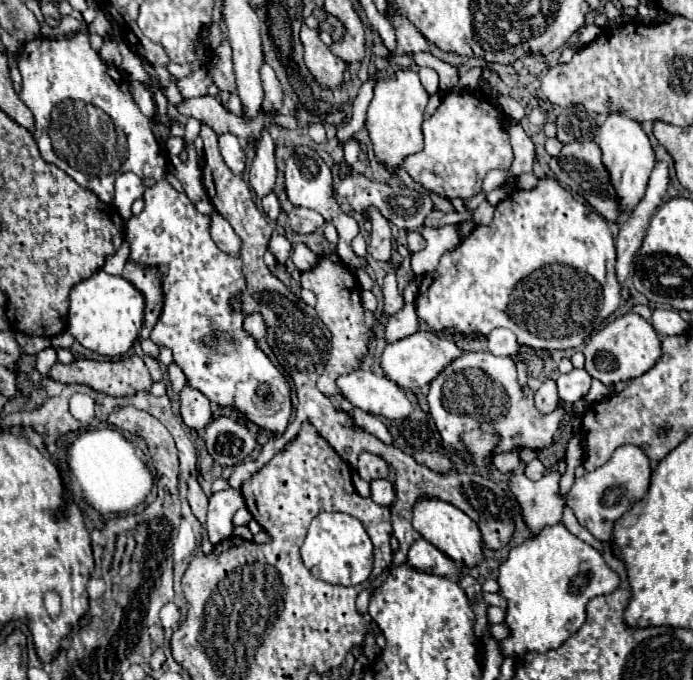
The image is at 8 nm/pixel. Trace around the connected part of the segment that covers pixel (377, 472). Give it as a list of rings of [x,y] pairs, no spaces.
[[[362,452],[362,454],[360,454],[360,460],[358,460],[358,474],[360,474],[366,482],[372,482],[374,478],[388,478],[390,468],[388,468],[388,464],[386,464],[382,458],[378,458],[376,454]]]

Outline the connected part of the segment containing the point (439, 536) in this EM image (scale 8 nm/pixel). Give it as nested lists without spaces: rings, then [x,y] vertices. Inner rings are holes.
[[[418,498],[412,512],[414,512],[412,520],[414,528],[446,556],[454,558],[456,562],[464,562],[466,566],[476,566],[482,560],[482,534],[478,530],[478,524],[462,510],[438,498]]]

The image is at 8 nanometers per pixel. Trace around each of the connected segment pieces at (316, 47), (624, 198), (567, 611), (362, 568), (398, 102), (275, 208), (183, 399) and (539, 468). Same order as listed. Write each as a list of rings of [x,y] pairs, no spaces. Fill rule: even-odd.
[[[302,24],[300,32],[302,44],[304,44],[304,62],[310,74],[318,80],[320,86],[326,88],[336,88],[342,84],[342,74],[348,68],[348,64],[334,56],[328,46],[318,38],[318,32]]]
[[[614,112],[614,114],[608,114],[606,122],[598,130],[598,146],[602,148],[602,162],[606,170],[610,172],[612,184],[620,196],[620,208],[624,212],[630,212],[640,202],[646,190],[650,172],[654,170],[654,164],[656,164],[650,140],[646,132],[642,130],[640,122],[628,118],[624,112]]]
[[[562,522],[554,526],[544,526],[538,534],[524,540],[524,544],[514,546],[510,550],[508,560],[500,566],[500,594],[508,600],[506,610],[506,624],[512,630],[512,636],[500,642],[500,648],[504,656],[522,656],[530,650],[548,652],[558,648],[562,642],[566,642],[568,636],[572,636],[586,620],[586,602],[600,594],[610,594],[618,588],[620,576],[604,562],[602,554],[570,534]]]
[[[322,512],[308,528],[308,536],[302,544],[302,560],[316,578],[328,584],[356,586],[372,572],[372,550],[372,540],[358,518],[342,512]]]
[[[400,68],[390,76],[382,76],[374,86],[374,98],[368,108],[366,126],[370,132],[370,140],[374,144],[376,158],[386,164],[392,172],[398,164],[402,164],[404,156],[420,152],[422,142],[422,116],[428,104],[428,92],[424,90],[418,72],[410,68]]]
[[[268,194],[266,198],[262,198],[262,208],[270,220],[276,220],[280,216],[280,204],[278,204],[276,194]]]
[[[186,386],[182,392],[180,392],[180,412],[182,412],[182,418],[184,418],[184,424],[192,430],[200,430],[200,428],[206,428],[208,422],[212,420],[212,410],[210,410],[210,400]]]
[[[536,458],[536,460],[532,460],[526,468],[524,468],[524,474],[530,478],[530,480],[540,480],[542,476],[544,476],[544,464]]]

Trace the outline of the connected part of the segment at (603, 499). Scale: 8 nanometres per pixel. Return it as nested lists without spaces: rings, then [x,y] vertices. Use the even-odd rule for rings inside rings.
[[[620,446],[604,466],[594,472],[586,472],[582,478],[576,478],[566,504],[574,510],[578,522],[584,528],[588,528],[598,540],[608,542],[614,522],[646,496],[650,486],[650,474],[652,462],[640,446]]]

